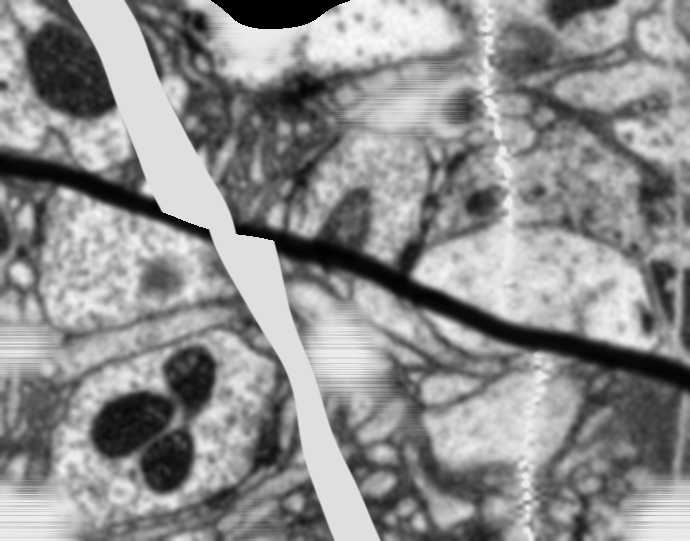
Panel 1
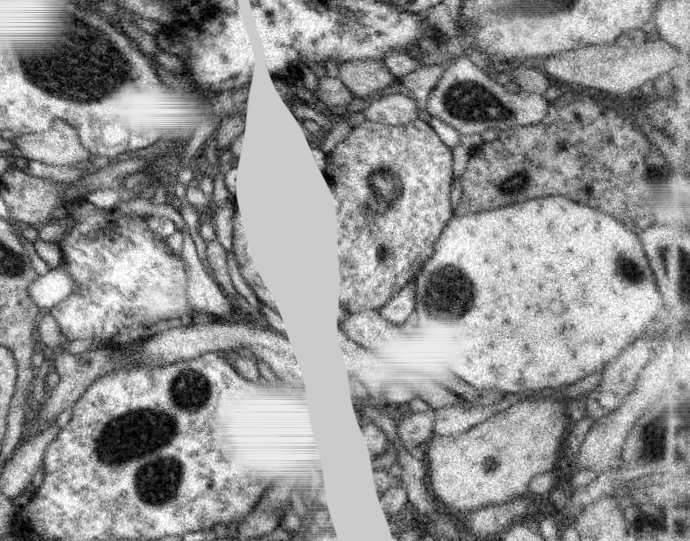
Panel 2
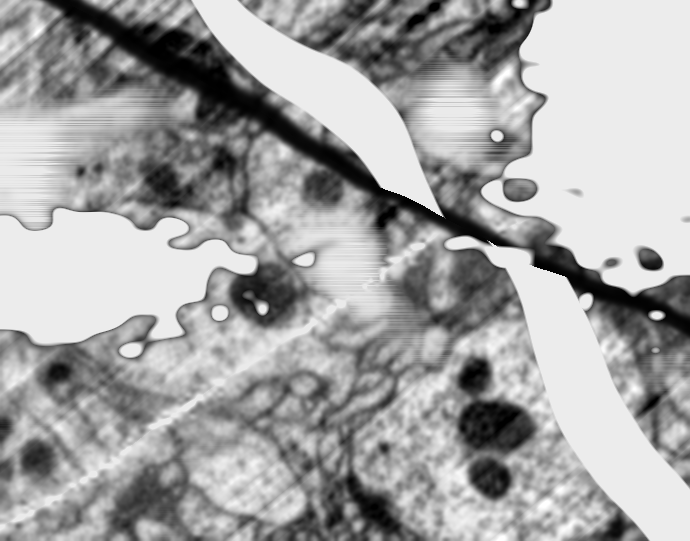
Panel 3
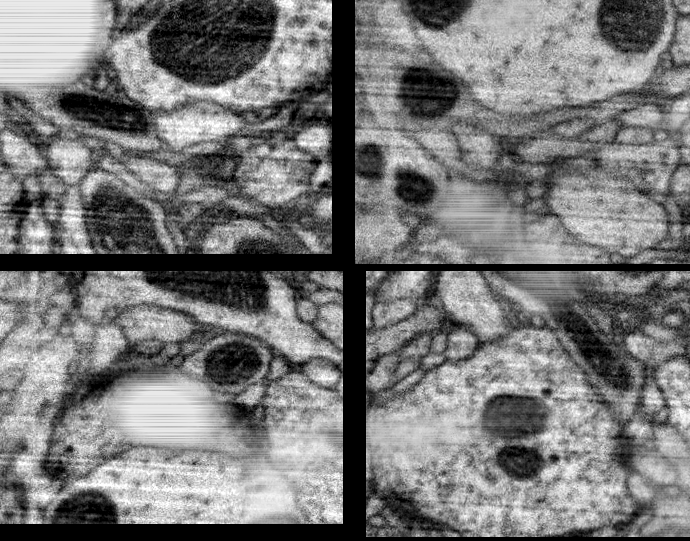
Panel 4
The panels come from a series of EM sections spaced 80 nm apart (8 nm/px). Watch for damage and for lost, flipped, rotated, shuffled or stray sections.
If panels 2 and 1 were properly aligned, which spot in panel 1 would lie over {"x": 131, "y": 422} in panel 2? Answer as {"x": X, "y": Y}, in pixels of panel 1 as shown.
{"x": 132, "y": 403}

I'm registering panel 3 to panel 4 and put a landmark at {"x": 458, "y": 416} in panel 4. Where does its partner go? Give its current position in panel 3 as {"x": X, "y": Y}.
{"x": 428, "y": 424}

